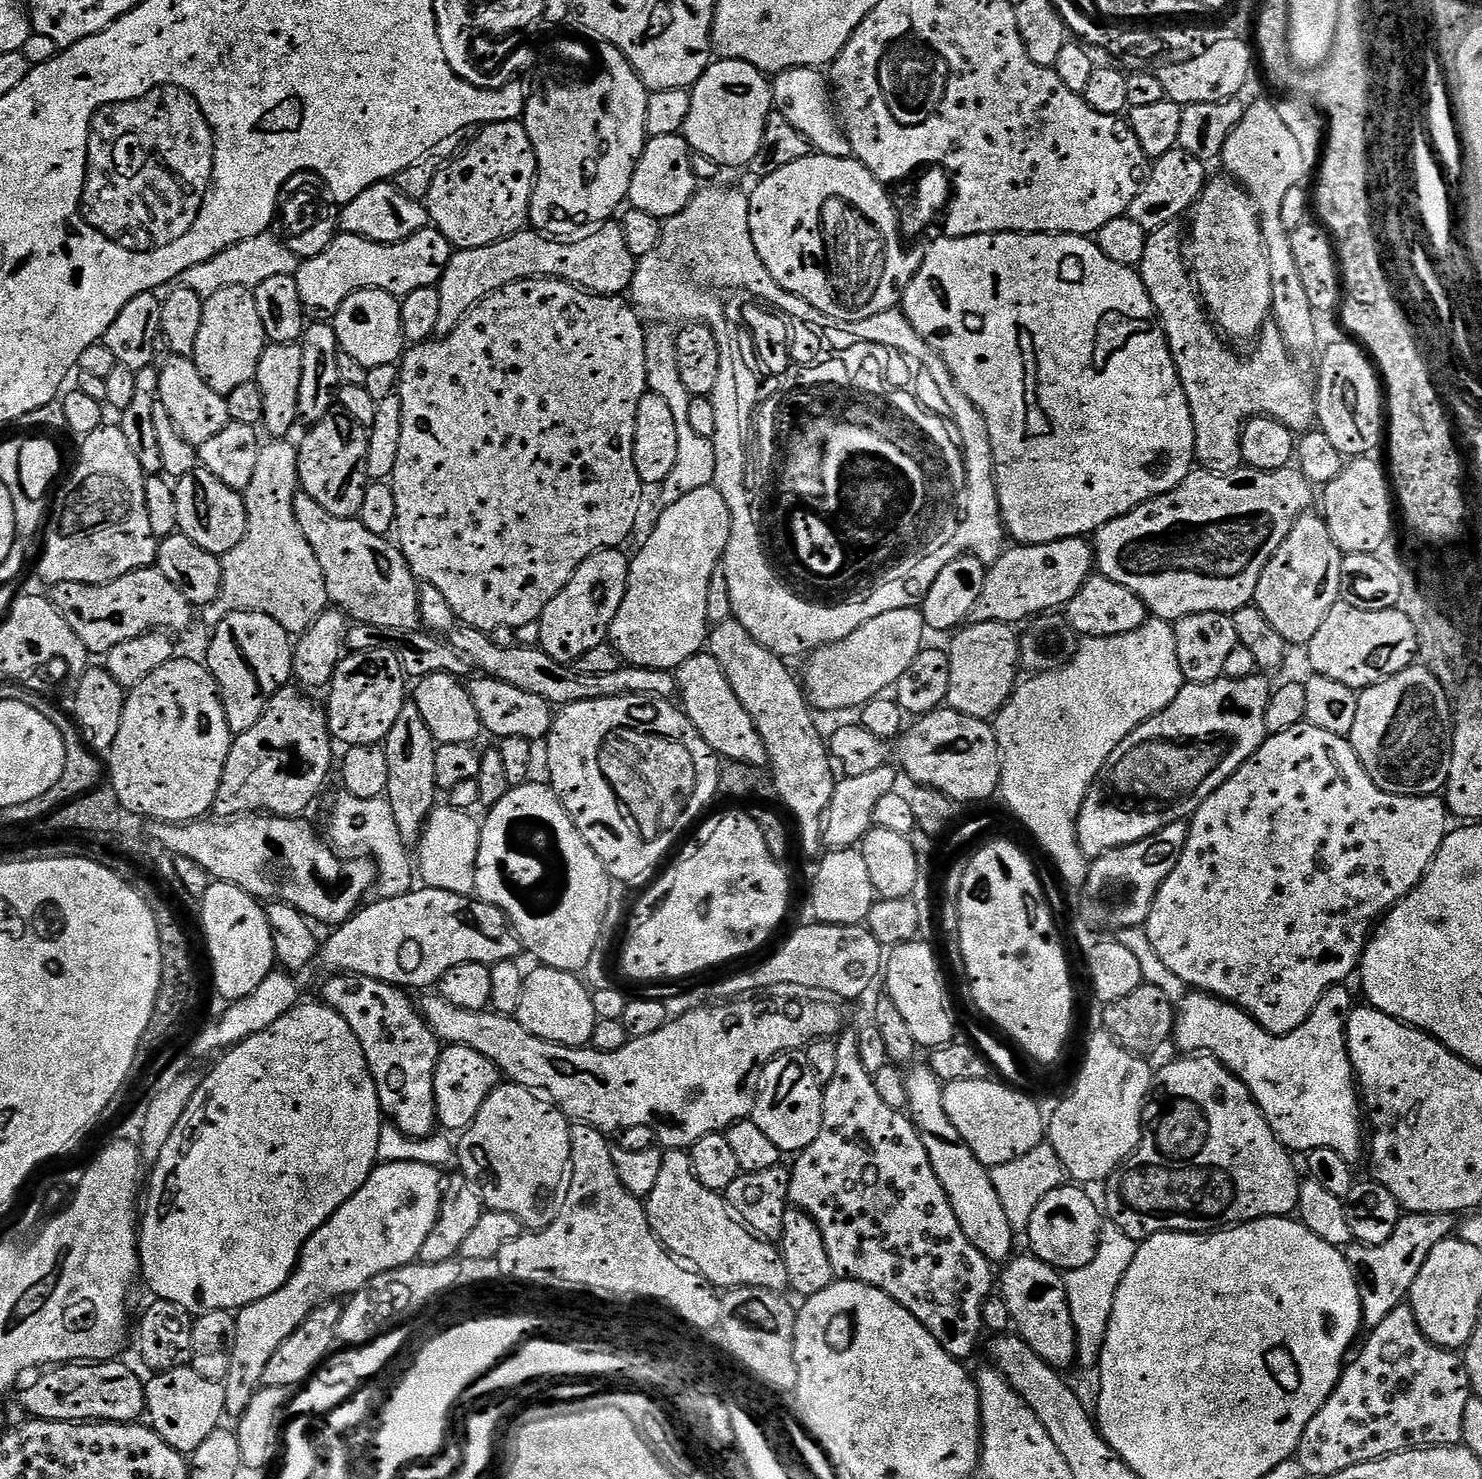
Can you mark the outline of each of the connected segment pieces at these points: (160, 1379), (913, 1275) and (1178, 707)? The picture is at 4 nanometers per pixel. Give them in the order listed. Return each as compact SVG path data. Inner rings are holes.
M190 1366L149 1375L144 1386L147 1423L159 1434L162 1442L166 1442L166 1446L174 1446L174 1450L185 1454L198 1450L198 1446L202 1446L202 1442L206 1442L206 1438L210 1438L210 1434L214 1434L214 1430L221 1427L223 1420L220 1419L225 1419L226 1416L225 1406L226 1390L223 1383L210 1378L202 1378L202 1374L198 1374L198 1370Z
M848 1031L839 1033L836 1040L838 1055L834 1078L823 1085L822 1126L818 1130L818 1138L814 1138L814 1142L810 1142L810 1146L806 1146L804 1151L795 1157L796 1165L791 1165L792 1177L788 1183L788 1203L802 1212L808 1212L822 1230L822 1242L826 1242L826 1254L830 1254L830 1266L834 1266L834 1274L837 1278L857 1280L890 1294L894 1302L910 1310L910 1314L914 1314L914 1318L918 1318L918 1322L922 1322L922 1326L926 1326L926 1330L934 1334L934 1338L940 1343L942 1350L946 1350L946 1354L961 1362L968 1362L980 1344L980 1332L985 1331L982 1306L994 1288L993 1265L972 1245L970 1238L962 1234L962 1226L958 1218L954 1218L954 1210L946 1198L946 1190L942 1190L942 1182L938 1182L938 1174L934 1174L934 1166L930 1166L930 1158L926 1154L926 1146L922 1146L922 1138L918 1138L918 1130L903 1111L886 1106L886 1102L882 1102L872 1081L873 1073L868 1072L866 1066L862 1066L856 1032Z
M1257 674L1247 676L1241 680L1221 678L1211 680L1208 684L1185 683L1183 690L1178 694L1178 698L1174 698L1174 702L1170 702L1170 706L1166 706L1166 710L1162 710L1158 714L1154 714L1154 718L1142 722L1142 726L1138 726L1129 736L1122 738L1122 742L1118 742L1114 754L1110 754L1110 758L1106 758L1106 766L1102 766L1098 778L1090 786L1090 790L1082 802L1082 810L1078 814L1076 840L1079 842L1080 849L1083 850L1085 856L1095 858L1115 848L1121 848L1134 842L1142 842L1142 838L1150 838L1155 832L1170 826L1174 822L1179 820L1187 821L1200 809L1201 802L1206 798L1210 798L1210 794L1214 794L1214 790L1218 790L1218 786L1222 786L1222 782L1230 779L1263 746L1266 737L1269 735L1266 730L1266 706L1272 696L1273 689L1273 685L1268 684L1268 680L1264 676L1267 675Z

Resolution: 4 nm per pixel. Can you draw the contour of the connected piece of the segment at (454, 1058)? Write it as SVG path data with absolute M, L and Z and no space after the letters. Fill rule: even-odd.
M449 1044L441 1051L438 1066L434 1074L434 1098L436 1099L436 1119L441 1129L449 1133L463 1133L470 1127L482 1102L501 1083L502 1073L490 1058L478 1054L478 1050L470 1050L464 1044Z

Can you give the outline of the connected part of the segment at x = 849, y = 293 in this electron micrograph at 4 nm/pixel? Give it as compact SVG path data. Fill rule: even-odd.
M813 154L798 158L798 162L790 162L790 166L782 166L755 183L756 189L751 189L748 198L750 238L754 238L758 258L762 258L782 290L798 294L814 310L822 310L822 314L838 322L869 320L903 301L904 292L924 261L925 249L904 249L889 189L870 174L867 166L855 158Z

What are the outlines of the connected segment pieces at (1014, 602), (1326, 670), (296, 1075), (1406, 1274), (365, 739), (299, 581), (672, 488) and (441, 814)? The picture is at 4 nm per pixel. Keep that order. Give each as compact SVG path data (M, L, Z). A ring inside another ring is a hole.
M1083 536L1009 547L985 571L982 595L974 602L971 623L998 622L1016 626L1019 620L1028 622L1041 614L1063 609L1093 576L1095 568L1093 541Z
M1337 602L1326 614L1318 634L1306 646L1308 664L1317 676L1334 678L1342 686L1363 690L1398 674L1417 659L1415 632L1406 615L1394 608L1358 610Z
M323 1002L317 1004L297 1003L285 1016L278 1018L278 1022L274 1022L274 1026L270 1026L266 1030L262 1030L258 1034L254 1034L250 1038L246 1038L240 1044L233 1044L215 1061L216 1065L208 1072L208 1077L200 1080L200 1085L195 1094L190 1098L190 1106L186 1106L186 1114L182 1114L182 1119L178 1121L178 1126L174 1126L174 1134L170 1134L170 1138L166 1141L166 1147L162 1149L162 1154L158 1154L158 1158L151 1165L152 1181L146 1184L146 1200L148 1196L148 1205L143 1205L142 1219L138 1224L138 1239L140 1241L140 1271L142 1280L148 1283L151 1294L157 1300L165 1300L166 1302L174 1302L178 1306L185 1308L187 1312L199 1314L201 1312L213 1312L214 1310L222 1310L223 1312L235 1313L241 1308L250 1306L254 1302L258 1302L262 1298L266 1298L270 1294L274 1294L274 1290L278 1290L285 1282L291 1278L292 1273L296 1270L296 1263L300 1260L300 1251L304 1249L304 1244L314 1234L314 1230L318 1230L332 1217L338 1210L338 1206L345 1204L353 1194L362 1186L362 1182L366 1182L366 1178L370 1178L372 1169L376 1167L378 1161L378 1138L380 1137L380 1129L382 1127L382 1113L380 1111L380 1099L378 1098L378 1090L374 1078L370 1074L370 1066L366 1062L366 1054L362 1050L362 1046L358 1042L358 1038L354 1034L354 1030L350 1030L350 1022L346 1022L346 1018L342 1018L342 1014L338 1014L333 1008L329 1008Z
M1409 1212L1401 1215L1397 1225L1394 1226L1394 1232L1381 1245L1359 1242L1348 1245L1346 1255L1348 1264L1358 1282L1365 1329L1371 1330L1382 1326L1386 1314L1401 1307L1409 1299L1414 1286L1414 1278L1418 1278L1418 1270L1422 1262L1426 1262L1430 1250L1434 1250L1438 1242L1449 1239L1457 1228L1457 1217L1451 1212L1439 1212L1438 1214Z
M391 648L349 651L334 670L332 683L326 692L328 729L333 741L337 745L354 748L366 748L370 744L383 745L398 714L402 714L402 706L406 702L404 683L404 667Z
M272 438L261 447L254 474L250 477L250 486L242 489L248 525L246 534L234 550L230 550L221 559L222 590L218 598L207 608L202 616L209 626L215 626L235 612L261 612L274 622L281 624L290 634L303 634L310 625L329 607L326 594L326 578L322 578L322 566L318 566L318 558L310 542L306 542L306 534L302 534L302 526L294 519L294 498L300 488L298 478L298 448L288 438Z
M659 322L647 329L646 342L646 382L648 391L666 398L670 411L674 414L674 422L678 426L678 462L674 462L674 470L659 485L661 505L667 506L686 498L693 490L711 488L714 480L714 450L711 440L702 438L690 426L690 402L692 395L682 386L682 374L678 370L678 350L676 349L676 332L667 323Z
M437 806L432 809L432 815L424 826L424 832L420 835L418 845L418 872L424 875L423 883L430 888L438 890L450 890L454 894L472 896L476 891L476 863L478 862L478 846L480 845L480 829L482 827L479 819L472 817L471 811L451 806Z

